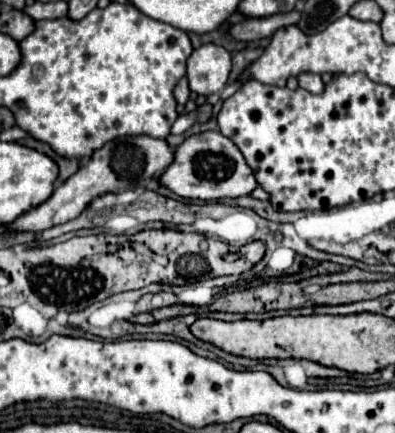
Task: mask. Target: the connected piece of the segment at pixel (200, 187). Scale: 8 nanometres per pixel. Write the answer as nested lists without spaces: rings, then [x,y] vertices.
[[[207,130],[185,138],[183,144],[173,150],[173,162],[159,176],[159,182],[173,194],[193,200],[239,198],[257,188],[251,170],[247,170],[243,154],[239,154],[239,148],[229,138],[219,134],[219,130]]]

